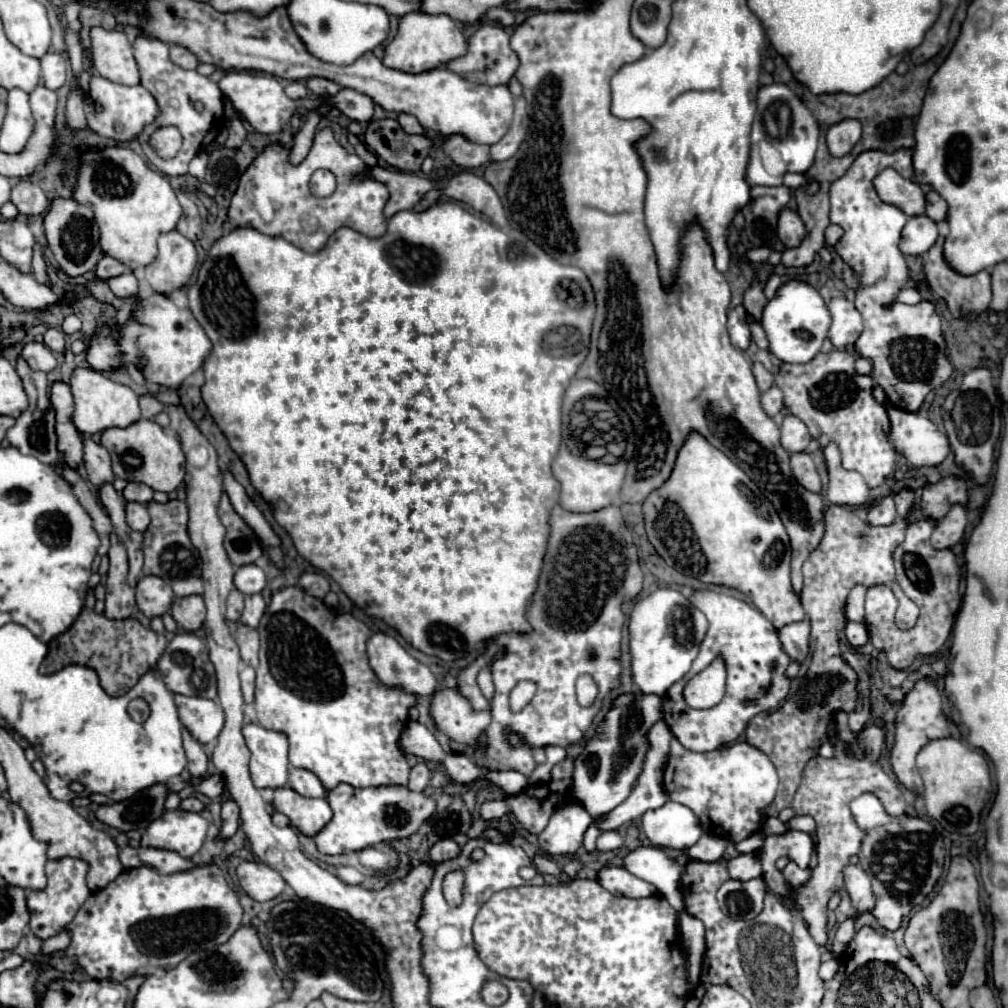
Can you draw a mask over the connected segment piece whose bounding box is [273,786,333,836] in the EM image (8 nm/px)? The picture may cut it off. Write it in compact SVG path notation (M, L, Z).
M277 788L273 806L291 820L291 826L305 836L315 836L333 816L325 798L305 798L291 788Z

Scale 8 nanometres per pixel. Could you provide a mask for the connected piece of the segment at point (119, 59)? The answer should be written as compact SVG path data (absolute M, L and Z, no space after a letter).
M91 28L89 36L91 36L91 58L99 76L117 84L127 86L139 84L133 46L129 44L123 32Z

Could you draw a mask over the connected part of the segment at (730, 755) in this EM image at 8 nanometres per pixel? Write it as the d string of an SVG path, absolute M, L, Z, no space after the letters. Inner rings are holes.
M677 738L671 742L665 766L665 790L669 798L689 806L705 832L721 836L729 842L741 842L759 828L759 810L773 802L777 784L779 778L769 758L747 742L737 742L703 754L683 748Z

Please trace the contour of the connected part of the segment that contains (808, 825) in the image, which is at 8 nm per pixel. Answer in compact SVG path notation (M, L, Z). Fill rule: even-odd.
M797 816L797 818L791 818L787 822L787 826L791 830L801 830L801 832L807 832L807 834L815 834L815 820L811 816Z

